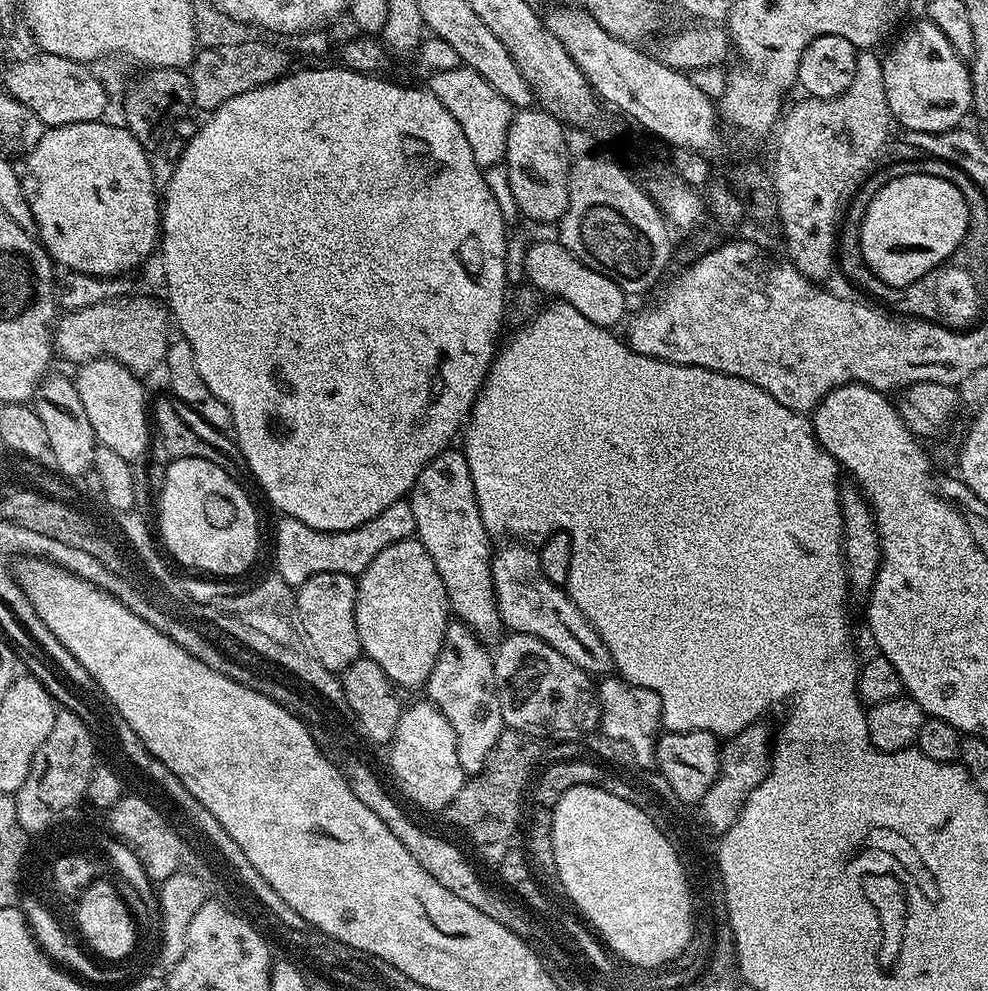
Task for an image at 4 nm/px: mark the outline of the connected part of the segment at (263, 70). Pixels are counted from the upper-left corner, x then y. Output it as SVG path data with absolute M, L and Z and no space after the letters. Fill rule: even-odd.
M249 38L240 45L220 45L213 48L201 47L190 64L192 77L192 102L198 109L215 110L230 98L246 94L246 90L261 88L271 80L279 80L289 71L290 65L279 47L271 48L268 44L259 44L259 39Z

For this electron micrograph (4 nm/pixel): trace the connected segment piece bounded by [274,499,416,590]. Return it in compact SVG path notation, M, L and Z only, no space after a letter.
M407 499L394 502L394 506L386 506L382 514L370 518L370 522L362 522L354 530L345 532L323 532L306 526L306 522L298 522L294 518L284 516L276 524L276 568L275 575L283 578L293 590L314 574L346 574L358 578L386 550L386 546L394 546L394 542L411 540L415 537L414 514L410 510Z

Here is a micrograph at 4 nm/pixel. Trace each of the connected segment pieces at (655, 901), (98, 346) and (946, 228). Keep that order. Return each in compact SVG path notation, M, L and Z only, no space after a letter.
M574 786L574 790L566 790L566 794L562 794L562 798L558 798L558 802L552 805L550 847L551 863L556 864L556 876L566 890L565 895L567 898L574 898L575 905L584 908L584 913L592 916L594 923L600 924L601 931L608 935L608 941L612 946L620 947L629 958L638 958L640 963L646 964L660 964L660 959L676 956L676 953L680 952L684 941L688 940L688 896L682 894L684 880L681 880L680 868L676 868L676 856L672 856L672 848L668 848L668 844L664 844L664 836L660 836L660 832L656 832L656 828L652 828L652 824L648 824L644 816L640 816L640 807L637 804L618 798L601 788Z
M133 294L123 296L110 302L102 302L99 306L86 306L86 310L74 310L64 312L57 319L52 329L52 343L55 351L60 352L72 363L79 366L88 360L117 360L122 366L126 366L137 376L147 377L147 372L152 372L163 365L164 355L168 353L170 335L168 336L168 324L170 328L170 313L163 303L151 300L148 296Z
M925 172L893 175L866 206L860 227L860 249L866 266L888 288L905 288L934 270L966 238L970 210L954 182Z

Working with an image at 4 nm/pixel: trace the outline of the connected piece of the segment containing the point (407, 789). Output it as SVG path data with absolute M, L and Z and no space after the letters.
M412 704L403 709L398 718L398 726L394 730L390 741L392 748L392 772L396 775L398 783L404 787L404 792L420 808L432 814L443 813L448 804L454 801L454 796L462 790L466 777L462 770L462 762L458 762L458 750L456 749L456 735L450 730L450 722L446 722L446 714L438 710L435 704Z

